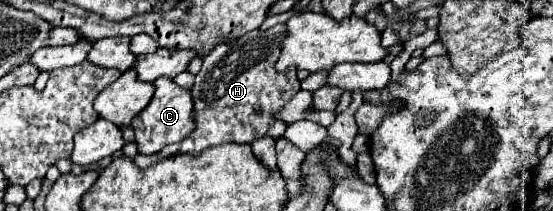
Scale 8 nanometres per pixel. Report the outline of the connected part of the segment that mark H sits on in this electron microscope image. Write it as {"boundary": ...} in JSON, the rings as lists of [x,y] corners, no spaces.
{"boundary":[[[275,25],[267,31],[253,29],[243,37],[227,43],[219,43],[205,59],[201,71],[195,75],[195,85],[191,87],[193,103],[195,103],[195,131],[191,137],[183,139],[177,145],[165,147],[157,155],[141,157],[139,153],[133,157],[137,167],[147,167],[157,163],[163,157],[175,153],[201,153],[211,145],[221,143],[251,143],[257,137],[281,137],[285,131],[285,123],[275,119],[273,113],[281,109],[301,87],[297,79],[297,69],[277,71],[275,61],[281,53],[285,25]]]}

